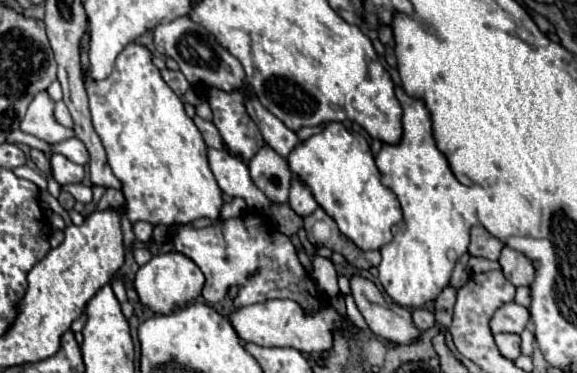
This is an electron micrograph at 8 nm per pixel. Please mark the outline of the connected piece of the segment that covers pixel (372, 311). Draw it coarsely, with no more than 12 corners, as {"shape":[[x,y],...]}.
{"shape":[[355,275],[351,289],[373,333],[399,345],[421,331],[411,311],[387,303],[373,281]]}

